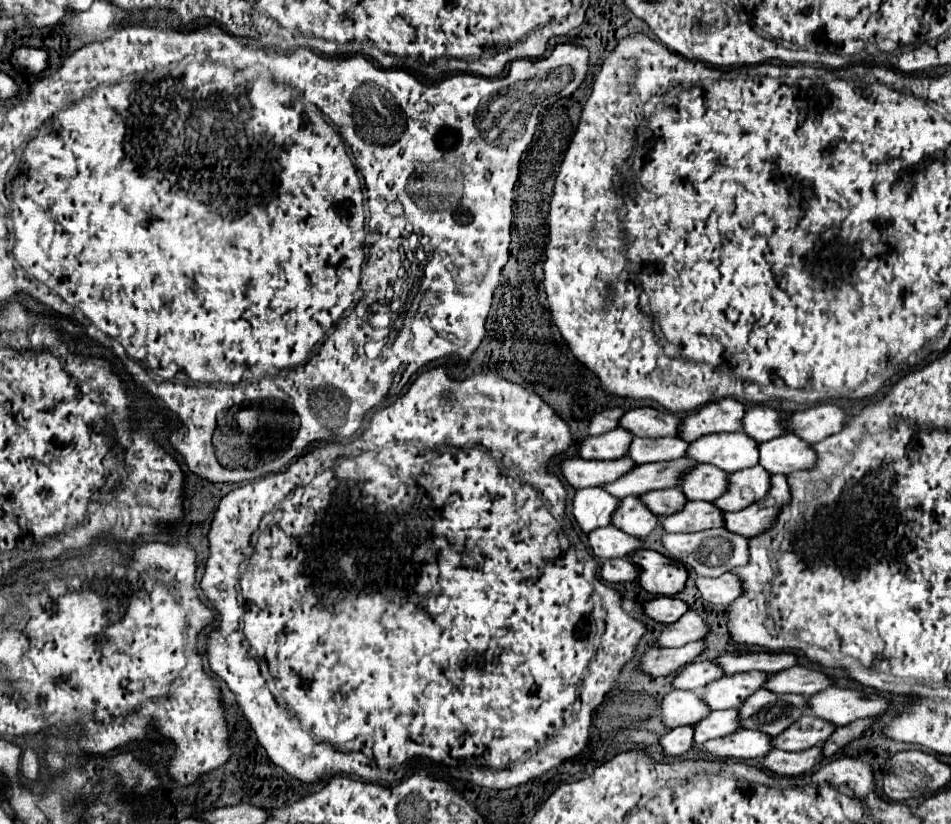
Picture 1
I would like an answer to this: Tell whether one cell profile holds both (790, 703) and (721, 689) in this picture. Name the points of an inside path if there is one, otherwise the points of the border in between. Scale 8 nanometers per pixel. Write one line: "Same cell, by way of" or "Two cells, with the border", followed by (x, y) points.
Two cells, with the border (739, 709), (742, 707), (743, 701), (746, 701), (752, 694), (754, 694), (754, 692), (761, 690), (763, 687)

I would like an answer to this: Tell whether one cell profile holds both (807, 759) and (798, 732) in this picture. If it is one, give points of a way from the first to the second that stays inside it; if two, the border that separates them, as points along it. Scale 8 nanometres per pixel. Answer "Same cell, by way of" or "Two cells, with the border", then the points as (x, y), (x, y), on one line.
Two cells, with the border (773, 749), (780, 749), (781, 751), (790, 752), (801, 752), (802, 750), (808, 750), (808, 748), (813, 748), (814, 746), (822, 745)

